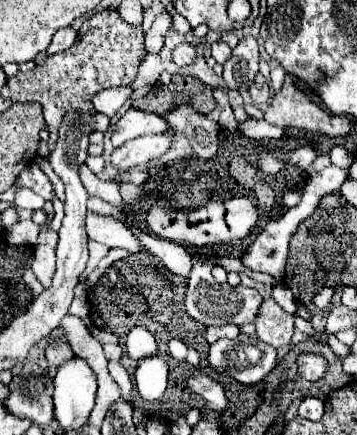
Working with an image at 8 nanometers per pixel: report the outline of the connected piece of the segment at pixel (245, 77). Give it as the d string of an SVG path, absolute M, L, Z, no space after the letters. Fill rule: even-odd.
M253 37L239 41L239 45L233 49L231 59L223 65L223 81L227 89L245 93L253 83L255 73L259 71L257 63L259 63L257 41Z

